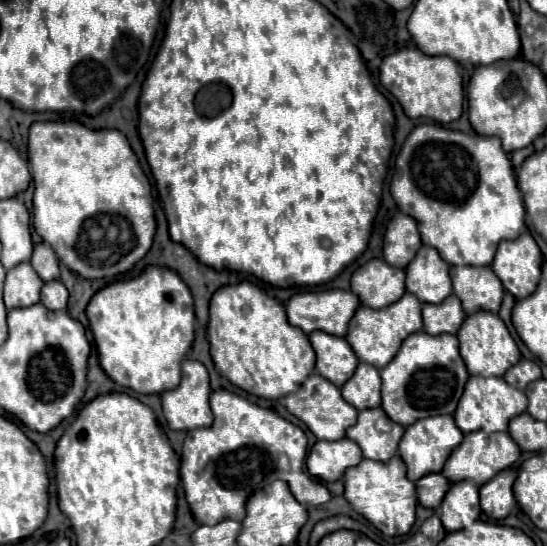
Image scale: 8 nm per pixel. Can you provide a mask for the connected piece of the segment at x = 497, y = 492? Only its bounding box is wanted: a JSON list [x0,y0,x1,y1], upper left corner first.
[481,468,517,520]

